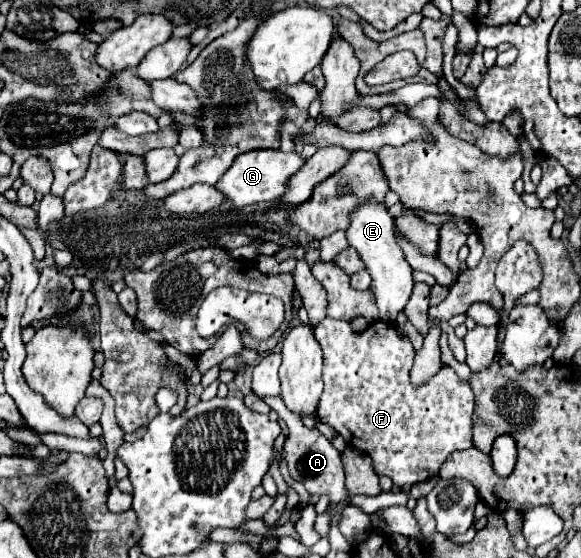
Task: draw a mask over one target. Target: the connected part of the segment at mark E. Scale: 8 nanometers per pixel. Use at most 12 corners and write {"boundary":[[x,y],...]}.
{"boundary":[[365,200],[347,230],[381,320],[409,302],[413,268],[383,204]]}

